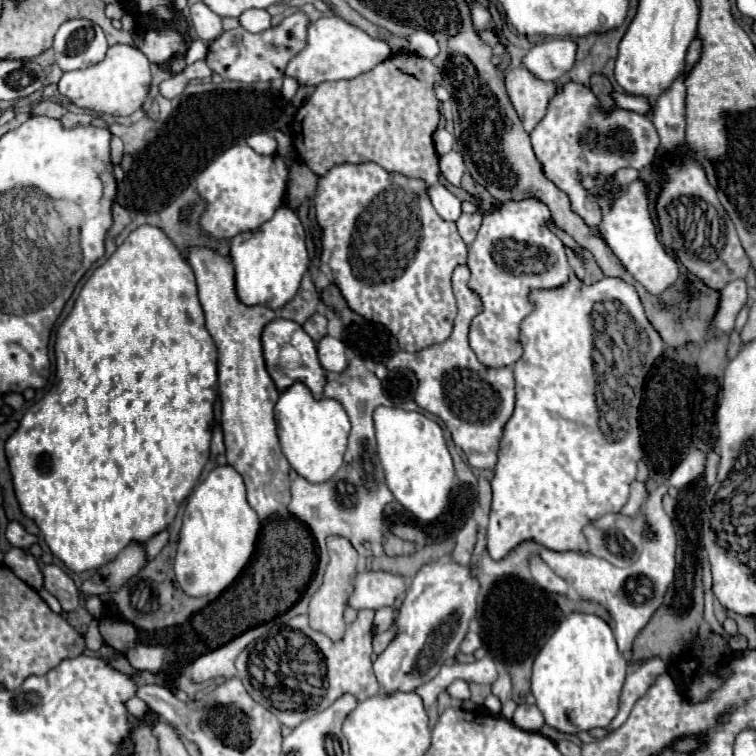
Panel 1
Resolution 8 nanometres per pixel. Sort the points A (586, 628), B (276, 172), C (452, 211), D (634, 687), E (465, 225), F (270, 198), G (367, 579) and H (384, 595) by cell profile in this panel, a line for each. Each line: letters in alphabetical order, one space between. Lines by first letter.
A
B F
C
D
E
G H

